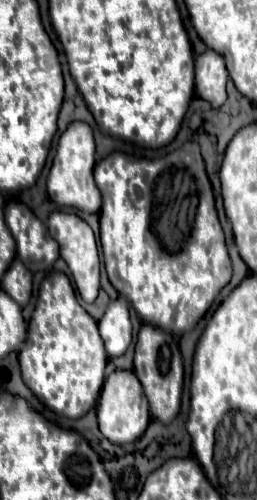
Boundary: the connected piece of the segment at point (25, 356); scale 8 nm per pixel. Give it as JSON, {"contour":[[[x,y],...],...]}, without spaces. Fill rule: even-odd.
{"contour":[[[64,273],[46,275],[40,283],[36,309],[28,323],[28,335],[18,355],[24,383],[58,415],[78,419],[96,403],[106,371],[106,349],[92,315],[78,303],[70,279]]]}

